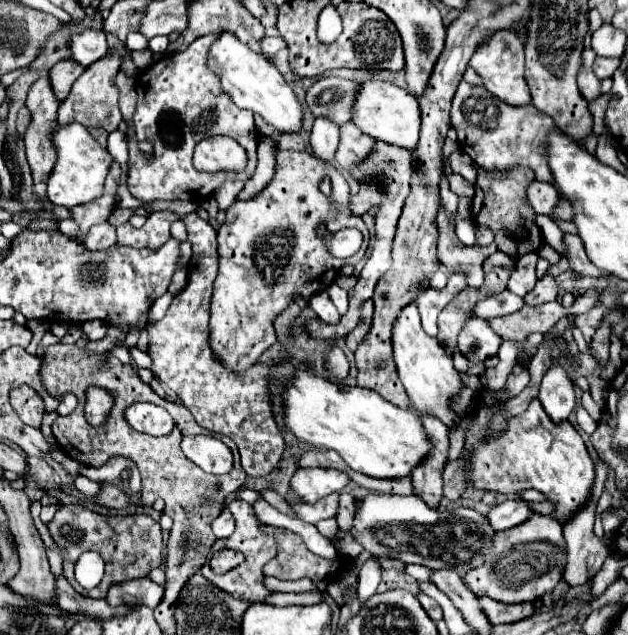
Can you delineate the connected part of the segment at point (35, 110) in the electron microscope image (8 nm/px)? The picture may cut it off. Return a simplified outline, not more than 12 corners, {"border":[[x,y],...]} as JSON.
{"border":[[49,75],[29,93],[31,127],[23,141],[33,171],[33,193],[47,201],[55,165],[51,133],[57,105]]}

